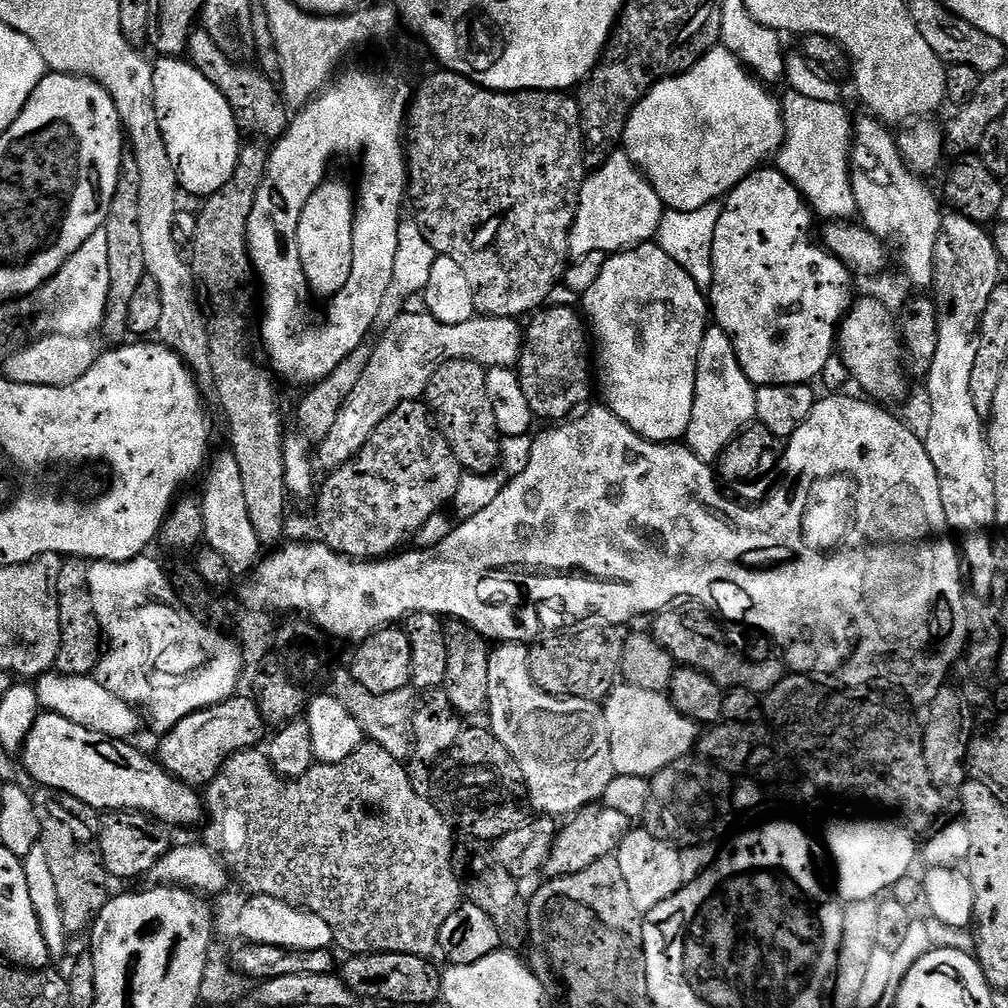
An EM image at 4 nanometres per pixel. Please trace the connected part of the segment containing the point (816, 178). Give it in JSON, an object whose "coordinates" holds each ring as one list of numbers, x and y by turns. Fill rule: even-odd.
{"coordinates":[[791,90,782,96,784,138,774,156,775,167,799,190,808,207,825,221,851,221,857,215,852,189,850,149,854,126,843,103,817,102]]}

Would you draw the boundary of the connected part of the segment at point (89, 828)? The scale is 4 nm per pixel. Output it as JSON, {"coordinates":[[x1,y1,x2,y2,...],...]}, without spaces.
{"coordinates":[[37,787,31,793,34,814,40,827,39,843,58,889,58,906,62,906,62,922,70,934,89,927,110,899,110,877,100,862,98,847,98,812,78,798,53,788]]}

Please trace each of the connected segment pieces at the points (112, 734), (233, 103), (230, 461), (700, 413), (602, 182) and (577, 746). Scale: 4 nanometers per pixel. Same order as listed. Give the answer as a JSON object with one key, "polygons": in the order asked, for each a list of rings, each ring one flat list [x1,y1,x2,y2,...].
{"polygons":[[[55,670,46,672,42,676,35,677,34,687,36,698,41,709,45,712,62,714,62,718,70,718,78,726,86,726,86,730,94,730,103,736,109,736,111,740,128,740,132,738,140,724,131,705,119,700,107,688,105,683,96,681,95,675,87,676,63,676]],[[203,30,193,31,188,37,187,59,203,74,207,80,214,82,218,94,226,98,230,110,236,119,236,127,241,133,259,138,264,142,275,142,283,136,288,128,290,119,289,109,286,107,275,83,272,84,260,72,248,68,247,63,232,60,222,50,214,46,210,34]],[[224,454,214,460,207,465,206,475,203,477,204,496,199,497,204,519,204,540,207,547,221,552,225,561,237,573,247,573,257,563,256,551,261,551,262,545,256,537,256,531,250,526,250,516,246,514,246,497,242,495,242,474,238,470,238,462,230,454]],[[715,326,705,327,700,339,700,349,696,355,696,381,692,394,692,409,688,414,688,424,682,437,683,443,701,460,715,461,725,447,745,424,756,420,756,388,742,370,736,357,734,346,725,332]],[[617,150,591,176,592,173,579,185,574,215,571,217,572,228,570,224,566,232,567,247,569,249,572,247,577,257,588,258,593,254,600,254,596,252,604,252,603,254,623,252,626,248,635,248,637,244,651,241,657,235,660,219,666,211,664,203,658,198,654,186,650,186,648,179,636,169,634,162,629,160,627,152]],[[500,642,489,651,488,654,488,698,486,701,486,717,487,723,490,725,491,731,497,736,498,741,502,742,502,746,506,746,508,753,514,758,516,763,516,771,519,779,528,787,528,800,536,808,545,808,545,813,552,814,556,812,568,812,567,814,575,814,581,808,599,801,603,797,606,786,612,781,614,775,612,771,612,759,610,758,610,746,608,745,608,731,604,725,604,714,599,707,596,708,591,703,591,699,583,696,555,696,549,692,543,692,533,684,530,674,528,673,528,649,529,645,524,642]]]}

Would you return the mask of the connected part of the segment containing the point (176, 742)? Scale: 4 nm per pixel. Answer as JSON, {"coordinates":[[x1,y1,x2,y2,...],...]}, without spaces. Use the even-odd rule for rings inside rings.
{"coordinates":[[244,694,226,699,221,699,214,706,203,708,189,716,181,715,171,725,173,728,161,738,158,754,160,767,172,776,177,776,182,783,193,786,207,785,228,757,235,752,256,748,259,740,265,739,266,721,251,695]]}

